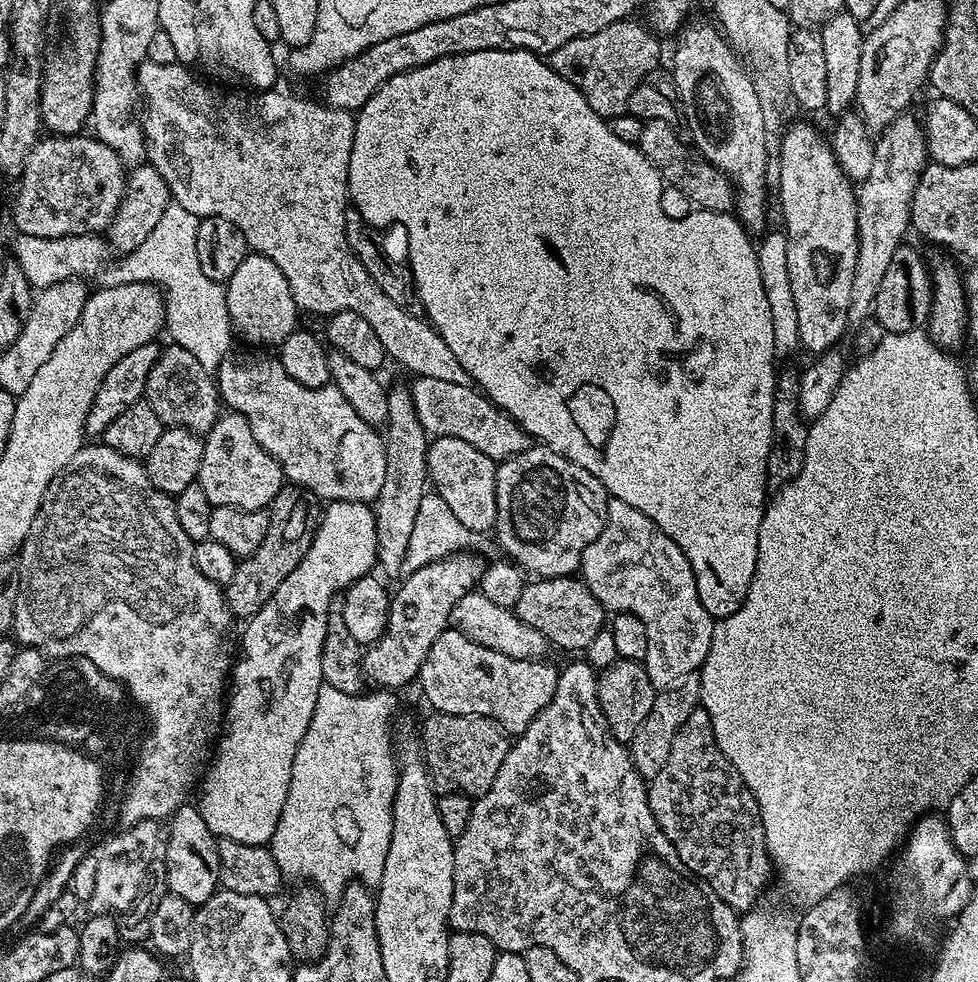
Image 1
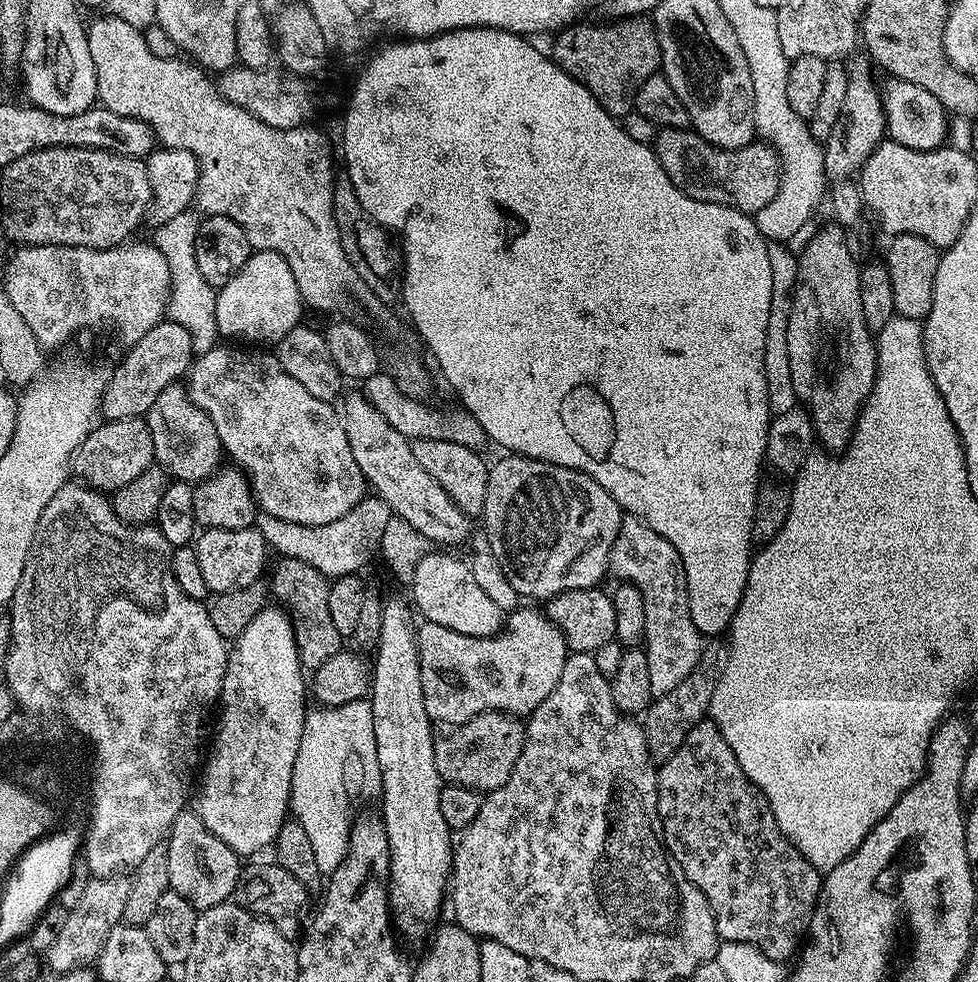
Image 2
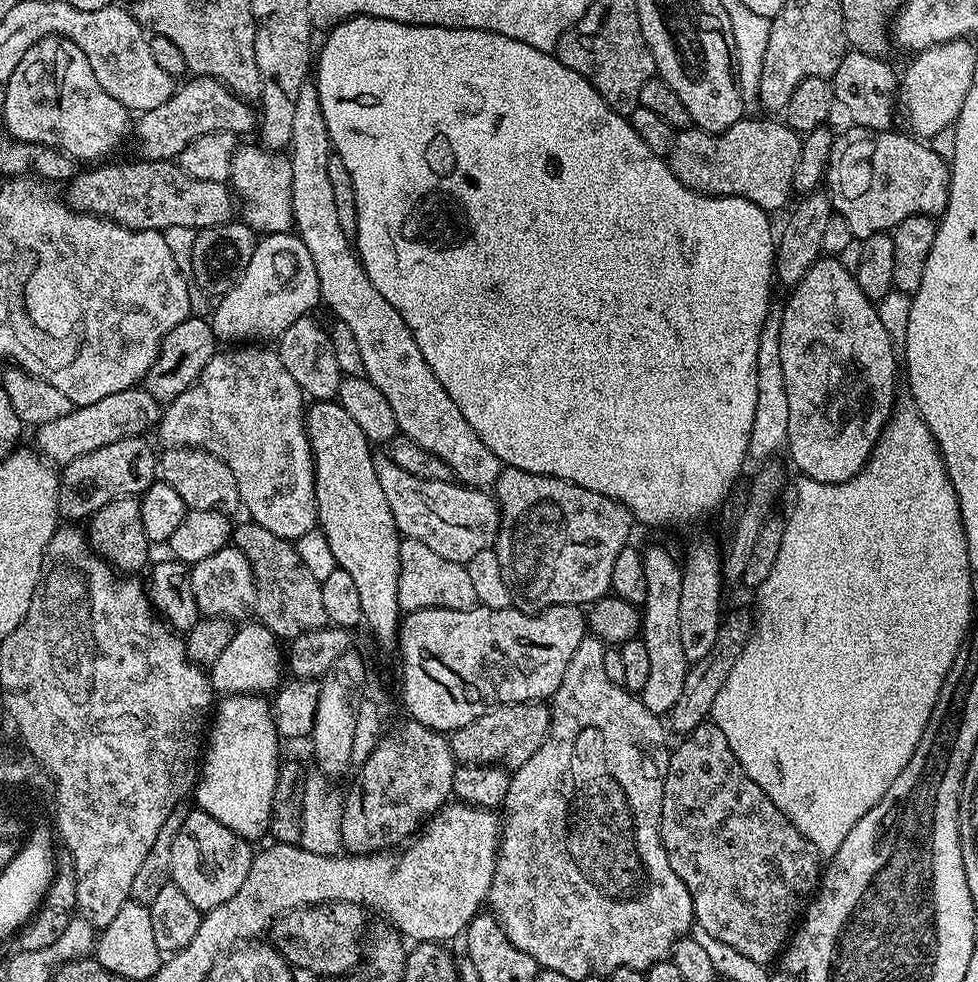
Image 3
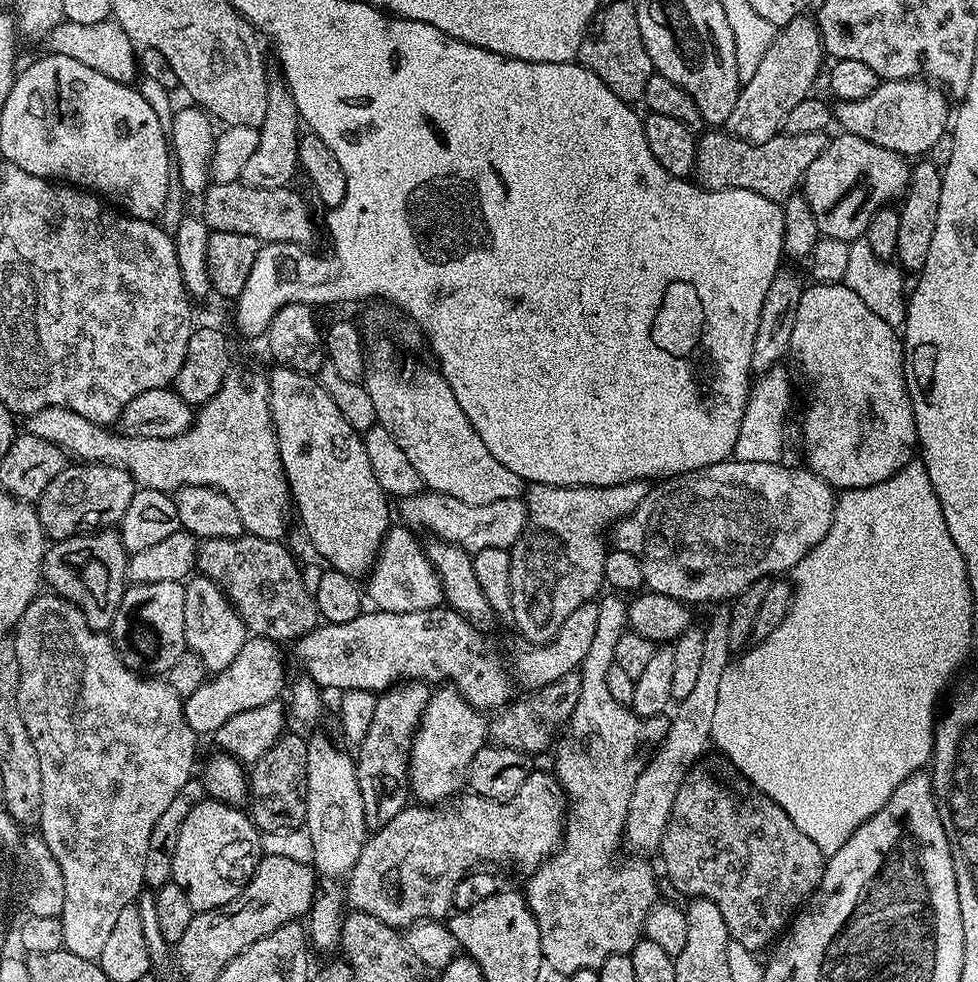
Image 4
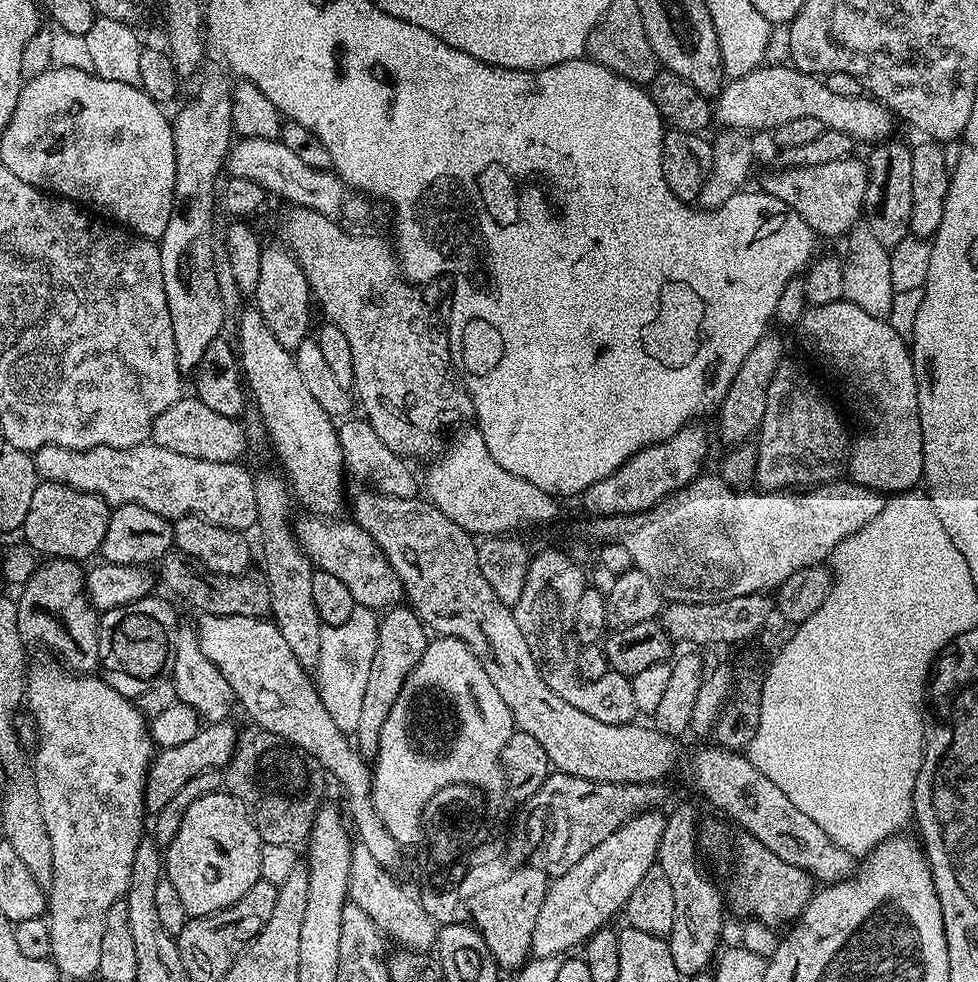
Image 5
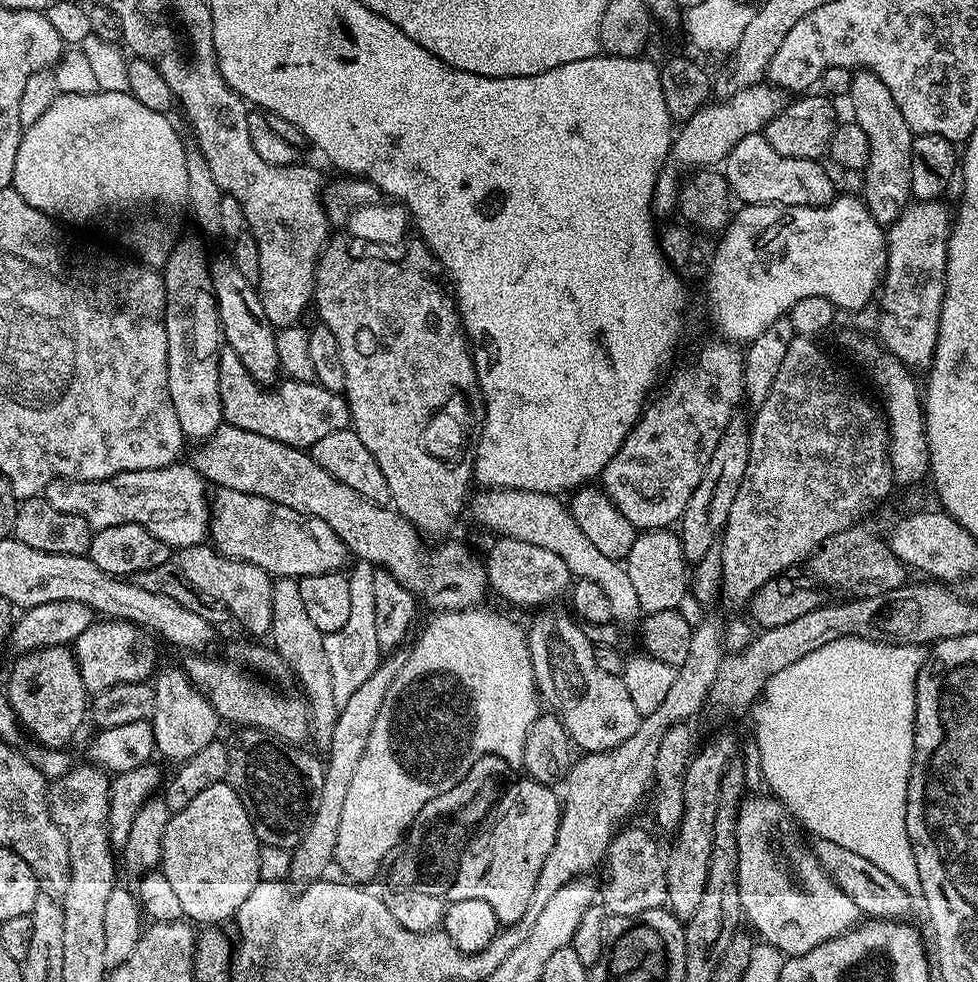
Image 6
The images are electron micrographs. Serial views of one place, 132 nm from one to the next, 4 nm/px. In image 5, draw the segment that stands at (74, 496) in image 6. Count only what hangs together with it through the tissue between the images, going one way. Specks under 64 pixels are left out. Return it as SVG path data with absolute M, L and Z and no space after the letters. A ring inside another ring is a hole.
M149 442L133 448L115 448L114 446L98 446L86 450L74 450L62 446L42 446L34 454L36 474L41 481L49 480L55 484L65 484L83 492L92 492L101 496L109 505L141 504L146 510L154 510L154 514L162 514L162 518L178 521L183 516L200 516L223 528L245 530L252 528L256 522L255 479L253 473L243 468L243 463L206 462L198 458L186 458L186 454L174 454L174 450L158 448Z

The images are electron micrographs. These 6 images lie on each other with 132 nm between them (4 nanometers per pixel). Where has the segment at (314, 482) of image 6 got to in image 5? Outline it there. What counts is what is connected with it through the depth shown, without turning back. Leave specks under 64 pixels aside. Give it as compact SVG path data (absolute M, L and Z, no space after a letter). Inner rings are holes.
M188 394L174 402L170 410L162 410L162 414L154 418L150 440L158 448L174 450L174 454L186 454L186 458L231 464L239 461L240 455L250 448L249 433L245 425L240 423L239 419L218 414L218 410L210 410L206 402ZM360 491L364 492L350 500L351 519L363 532L370 534L372 541L390 562L394 574L398 574L403 595L412 611L419 616L425 629L441 636L465 640L471 646L472 653L480 659L486 674L490 674L490 682L494 682L502 702L510 706L513 725L519 731L530 734L530 738L535 738L542 745L548 763L555 771L574 774L578 778L594 782L651 784L663 781L663 776L668 776L675 770L676 763L680 760L680 748L673 737L662 734L654 726L643 728L640 722L598 722L598 718L590 718L590 714L578 710L578 706L570 706L566 698L558 698L558 694L554 694L554 690L542 682L534 654L530 654L530 646L526 646L526 638L522 638L522 630L518 630L515 611L502 603L494 590L490 590L490 582L486 582L486 577L479 569L477 541L471 533L462 530L456 522L451 522L446 514L427 499L394 498L383 496L381 492Z

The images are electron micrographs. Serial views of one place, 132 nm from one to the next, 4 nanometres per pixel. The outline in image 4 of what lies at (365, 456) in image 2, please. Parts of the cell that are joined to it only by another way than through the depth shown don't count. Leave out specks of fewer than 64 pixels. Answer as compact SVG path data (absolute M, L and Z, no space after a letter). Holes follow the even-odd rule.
M425 490L417 496L405 496L399 501L400 516L405 525L421 533L429 532L437 541L456 544L469 554L482 550L511 549L519 542L528 526L528 506L523 499L488 502L486 506L466 506L458 498L450 498L441 492Z

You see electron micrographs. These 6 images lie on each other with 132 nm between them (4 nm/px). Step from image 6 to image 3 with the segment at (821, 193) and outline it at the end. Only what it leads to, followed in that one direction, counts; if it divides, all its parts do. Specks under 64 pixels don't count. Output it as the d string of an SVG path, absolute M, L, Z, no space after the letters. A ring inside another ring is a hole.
M848 126L841 136L839 133L832 141L832 153L826 173L826 191L832 200L833 213L846 218L846 226L850 226L853 237L859 241L879 232L891 233L898 226L898 222L902 222L902 218L939 217L948 204L952 181L949 161L945 157L943 160L934 149L927 148L924 145L927 143L921 142L915 135L907 131L896 131L875 132L869 128Z

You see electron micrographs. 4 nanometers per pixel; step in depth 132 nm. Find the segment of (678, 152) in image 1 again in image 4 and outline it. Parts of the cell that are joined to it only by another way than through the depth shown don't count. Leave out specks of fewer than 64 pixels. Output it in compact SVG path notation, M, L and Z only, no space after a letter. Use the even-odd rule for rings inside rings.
M708 130L699 137L696 145L695 183L713 192L737 188L754 190L762 198L783 202L801 187L806 170L822 150L826 150L828 132L814 134L781 134L770 142L751 144L724 130Z

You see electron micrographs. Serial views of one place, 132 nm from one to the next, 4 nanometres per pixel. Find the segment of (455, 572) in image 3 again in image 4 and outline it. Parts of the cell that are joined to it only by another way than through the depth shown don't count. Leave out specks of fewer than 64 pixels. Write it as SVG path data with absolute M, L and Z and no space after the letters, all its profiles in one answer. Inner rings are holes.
M407 526L389 527L380 554L367 577L366 596L381 612L421 612L445 603L444 585L428 560L425 545L416 541L417 533Z

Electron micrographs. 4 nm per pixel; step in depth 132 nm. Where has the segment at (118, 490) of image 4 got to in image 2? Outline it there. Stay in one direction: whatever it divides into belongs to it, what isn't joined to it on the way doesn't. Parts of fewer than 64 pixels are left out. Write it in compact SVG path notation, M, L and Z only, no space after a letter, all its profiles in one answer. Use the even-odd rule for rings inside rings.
M135 416L121 420L104 420L97 423L80 444L74 457L74 472L90 488L105 494L126 486L147 468L153 467L156 455L150 438L147 419Z

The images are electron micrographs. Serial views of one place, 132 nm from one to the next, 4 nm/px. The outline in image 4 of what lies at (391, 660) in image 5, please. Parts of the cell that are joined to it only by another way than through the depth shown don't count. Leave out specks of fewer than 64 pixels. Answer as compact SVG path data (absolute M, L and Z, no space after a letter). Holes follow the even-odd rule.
M396 686L376 696L370 730L366 730L366 738L358 741L360 753L354 756L358 790L362 794L364 817L369 829L386 826L390 818L409 803L412 737L425 715L426 709L420 704L420 686Z

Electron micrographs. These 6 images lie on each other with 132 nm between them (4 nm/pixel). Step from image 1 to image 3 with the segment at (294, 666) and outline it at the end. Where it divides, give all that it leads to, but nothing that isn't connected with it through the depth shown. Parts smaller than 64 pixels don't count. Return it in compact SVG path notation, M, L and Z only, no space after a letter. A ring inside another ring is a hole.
M260 694L225 695L215 705L194 785L195 807L249 842L269 831L274 782L282 763L282 738L272 721L272 705L264 699Z

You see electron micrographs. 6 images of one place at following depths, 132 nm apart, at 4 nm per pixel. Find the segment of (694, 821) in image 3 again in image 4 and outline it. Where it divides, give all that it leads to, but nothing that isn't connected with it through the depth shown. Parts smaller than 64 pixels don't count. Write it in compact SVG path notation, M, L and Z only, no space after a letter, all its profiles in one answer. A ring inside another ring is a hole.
M693 767L692 771L685 776L682 786L678 790L678 798L674 798L674 810L670 814L670 822L666 826L666 834L660 843L658 856L664 859L664 872L668 875L669 882L682 895L688 896L687 898L714 902L714 906L718 906L718 910L722 913L722 918L726 918L726 930L729 937L735 943L746 946L746 950L759 953L760 948L766 947L768 943L771 945L789 927L790 921L795 917L798 909L820 885L824 877L826 857L822 850L818 850L818 846L814 846L814 842L810 842L810 838L806 838L806 834L802 834L802 830L798 830L798 826L794 826L794 822L790 822L786 810L782 810L782 806L778 806L770 797L762 796L755 790L749 791L749 796L743 796L742 793L735 792L730 785L723 784L716 777L714 769L700 767Z

